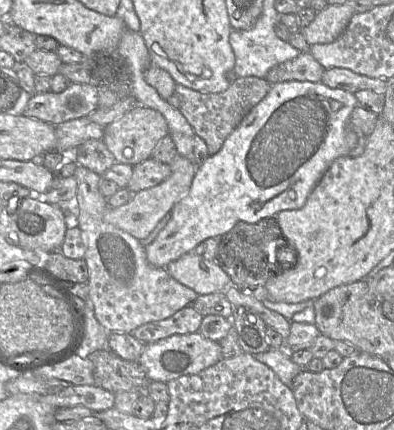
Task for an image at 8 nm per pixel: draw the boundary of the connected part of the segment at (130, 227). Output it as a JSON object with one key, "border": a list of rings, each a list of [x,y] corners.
{"border":[[[177,153],[170,167],[171,174],[162,183],[134,193],[131,200],[125,205],[116,208],[108,206],[104,213],[104,221],[138,240],[147,238],[166,213],[172,210],[175,203],[189,192],[198,166]]]}

